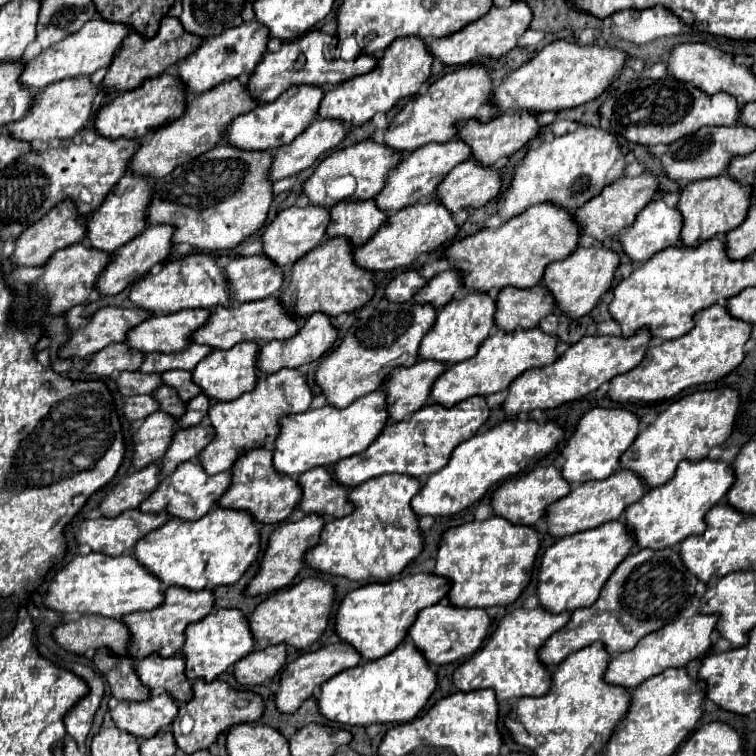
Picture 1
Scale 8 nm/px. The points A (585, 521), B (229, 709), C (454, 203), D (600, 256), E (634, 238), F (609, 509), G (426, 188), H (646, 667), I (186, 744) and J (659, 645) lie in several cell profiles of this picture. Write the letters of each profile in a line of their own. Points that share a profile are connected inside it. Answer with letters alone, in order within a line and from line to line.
A F
B I
C
D
E
G
H J

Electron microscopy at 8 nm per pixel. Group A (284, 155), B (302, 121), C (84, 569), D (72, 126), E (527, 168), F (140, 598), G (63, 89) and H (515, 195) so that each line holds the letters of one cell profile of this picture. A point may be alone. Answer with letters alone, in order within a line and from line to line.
A
B
C F
D G
E H

